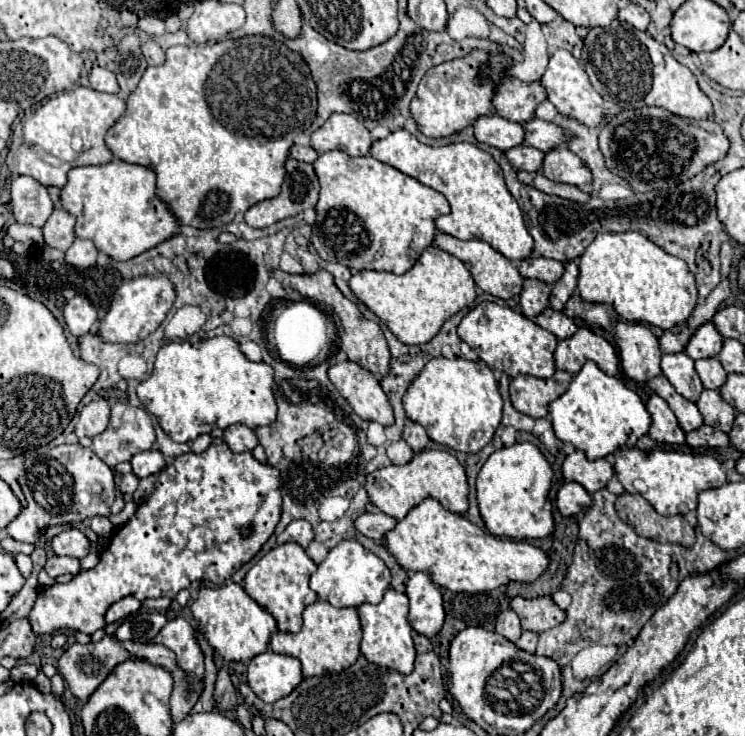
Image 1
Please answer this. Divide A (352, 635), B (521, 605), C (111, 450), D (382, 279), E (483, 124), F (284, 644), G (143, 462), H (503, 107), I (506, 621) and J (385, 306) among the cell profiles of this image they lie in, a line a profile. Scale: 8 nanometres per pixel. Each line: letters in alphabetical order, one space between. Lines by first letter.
A F
B
C
D J
E
G
H
I

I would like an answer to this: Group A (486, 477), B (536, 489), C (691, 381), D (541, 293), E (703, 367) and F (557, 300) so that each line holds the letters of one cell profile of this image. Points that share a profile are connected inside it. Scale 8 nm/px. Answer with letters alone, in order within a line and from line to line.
A B
C
D
E
F

